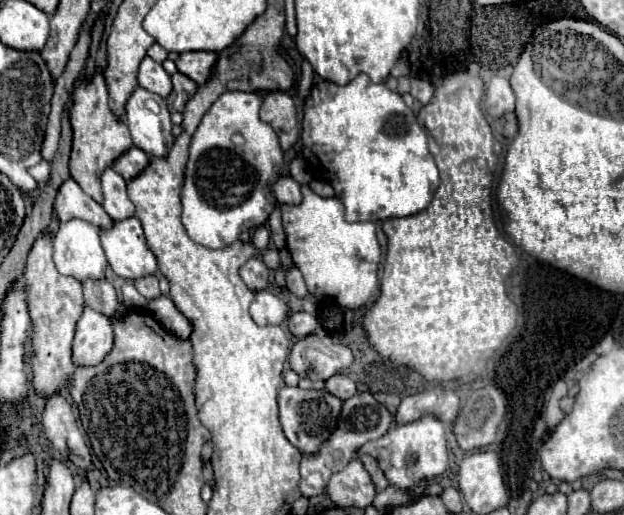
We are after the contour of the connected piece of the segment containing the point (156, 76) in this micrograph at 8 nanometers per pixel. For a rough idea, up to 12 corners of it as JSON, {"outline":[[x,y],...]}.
{"outline":[[145,57],[139,85],[163,99],[173,91],[161,63]]}

